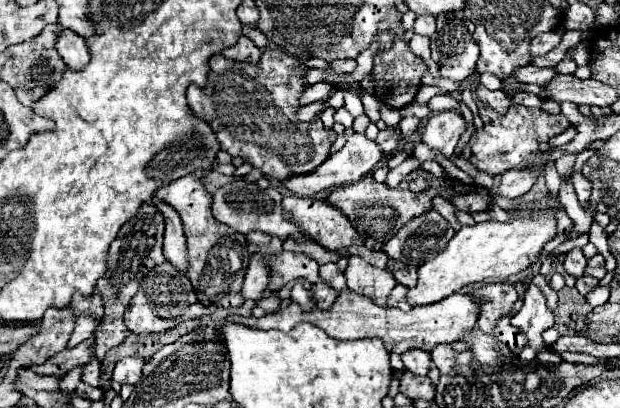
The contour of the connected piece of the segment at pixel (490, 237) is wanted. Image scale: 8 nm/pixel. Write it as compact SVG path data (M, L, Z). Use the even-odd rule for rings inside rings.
M548 194L536 202L538 218L516 218L512 222L486 222L476 226L462 226L448 242L448 246L430 262L418 268L418 284L410 288L406 300L410 306L434 304L470 284L504 282L506 278L524 272L538 260L544 244L556 234L556 218L548 208Z

